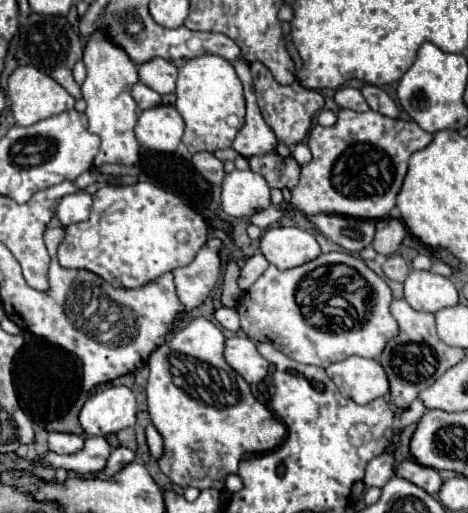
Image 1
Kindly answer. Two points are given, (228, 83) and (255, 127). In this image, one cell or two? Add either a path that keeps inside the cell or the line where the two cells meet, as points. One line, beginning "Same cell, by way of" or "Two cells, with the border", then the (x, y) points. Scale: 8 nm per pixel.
Two cells, with the border (231, 62), (232, 67), (236, 70), (236, 75), (238, 75), (242, 82), (246, 98), (245, 124), (238, 131), (231, 148)

